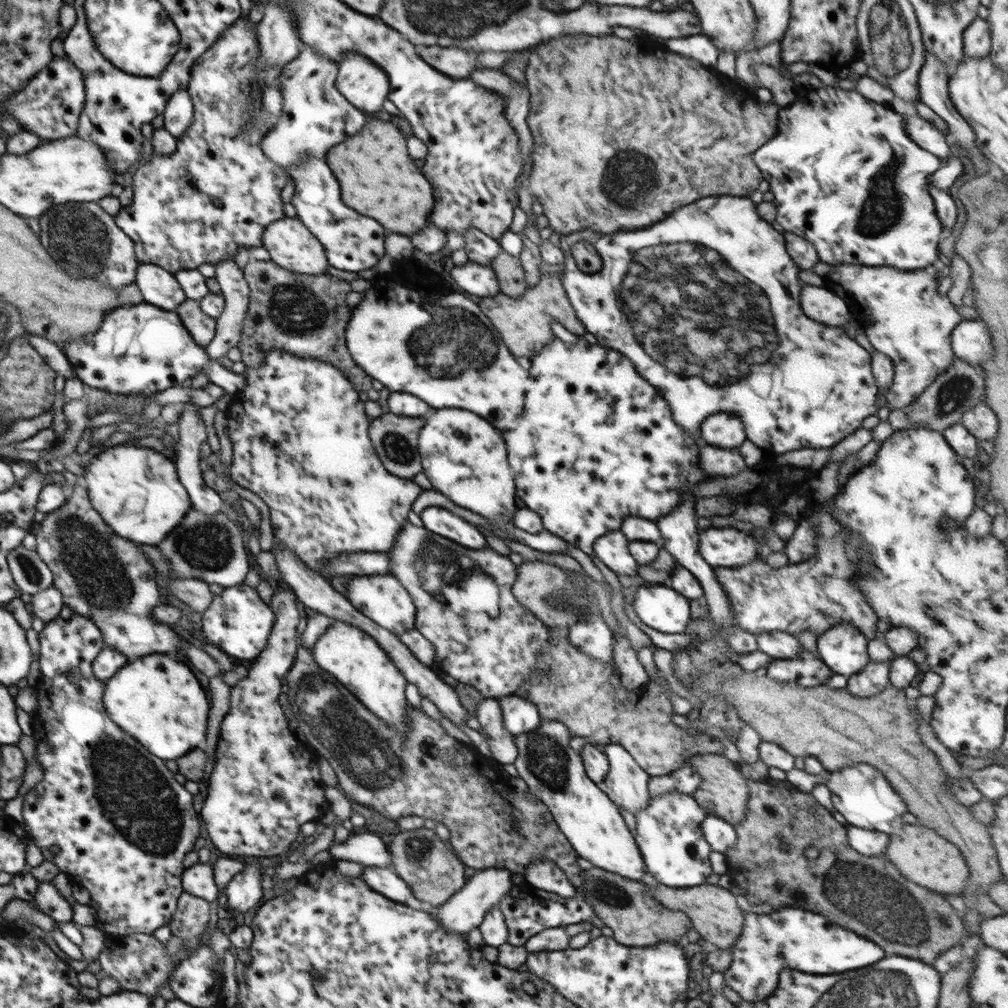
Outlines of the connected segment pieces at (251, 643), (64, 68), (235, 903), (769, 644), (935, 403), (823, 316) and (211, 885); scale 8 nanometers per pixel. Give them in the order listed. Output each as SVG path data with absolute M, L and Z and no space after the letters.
M240 583L224 587L219 595L213 595L210 606L202 613L204 640L219 647L234 661L242 659L253 662L266 648L275 623L275 614L255 588Z
M52 55L49 66L34 75L17 93L1 104L1 112L18 120L22 130L29 130L43 142L77 134L79 118L85 105L85 82L73 62Z
M245 863L245 869L235 874L230 883L225 887L224 893L228 898L228 905L233 912L233 918L237 914L243 914L252 910L260 898L263 897L261 886L260 865Z
M770 631L758 633L755 637L759 650L772 658L802 659L804 656L801 644L794 635Z
M955 357L954 362L944 374L940 374L930 386L927 386L910 406L892 411L887 422L896 431L908 428L924 428L942 432L950 426L961 423L962 416L972 410L974 406L987 404L986 399L985 401L982 399L982 393L985 389L985 377L979 373L978 369Z
M802 284L800 305L806 317L826 326L843 328L851 316L848 306L824 287Z
M198 862L184 869L181 876L183 891L208 902L216 902L221 892L214 881L213 866Z

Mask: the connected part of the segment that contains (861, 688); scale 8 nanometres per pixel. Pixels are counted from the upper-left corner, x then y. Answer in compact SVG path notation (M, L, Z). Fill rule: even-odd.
M869 661L857 673L849 676L846 690L854 696L871 697L889 686L890 661Z

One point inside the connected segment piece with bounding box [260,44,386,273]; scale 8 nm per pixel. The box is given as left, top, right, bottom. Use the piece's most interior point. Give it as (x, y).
(315, 116)

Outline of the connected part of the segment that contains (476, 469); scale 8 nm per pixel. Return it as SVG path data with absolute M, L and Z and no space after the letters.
M442 408L436 410L430 418L426 416L419 439L419 455L423 472L430 480L433 490L437 490L462 508L471 510L496 522L513 522L516 506L515 478L510 468L506 446L500 432L488 424L484 418L474 412L466 412L460 408Z

